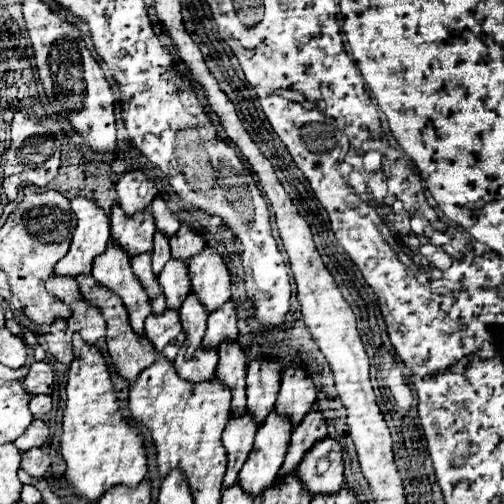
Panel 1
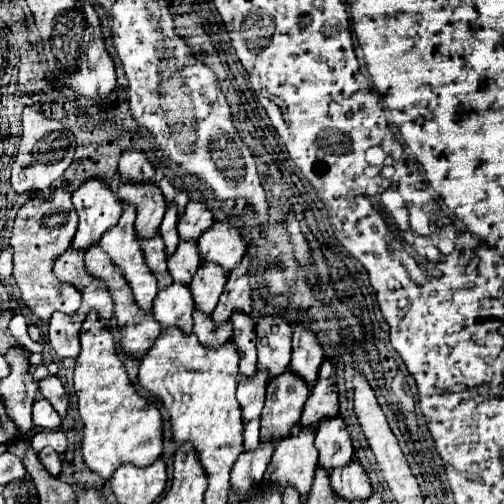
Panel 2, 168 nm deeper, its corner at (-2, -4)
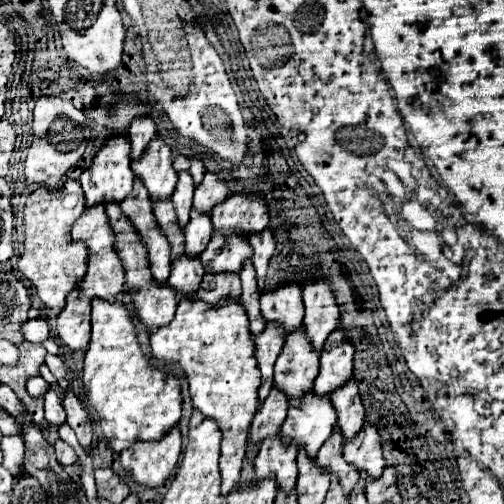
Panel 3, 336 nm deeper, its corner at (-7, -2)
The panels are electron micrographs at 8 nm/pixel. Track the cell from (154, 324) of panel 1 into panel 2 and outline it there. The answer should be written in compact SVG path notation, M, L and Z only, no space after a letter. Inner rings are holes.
M171 284L157 294L153 302L153 318L161 328L179 326L183 320L191 320L195 306L187 284Z

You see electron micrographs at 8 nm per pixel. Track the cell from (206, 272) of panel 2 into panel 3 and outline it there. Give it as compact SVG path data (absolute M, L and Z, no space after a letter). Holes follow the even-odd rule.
M214 230L208 248L200 254L200 260L206 272L220 274L228 270L238 274L244 258L250 256L252 256L252 246L248 242L248 236L236 230Z

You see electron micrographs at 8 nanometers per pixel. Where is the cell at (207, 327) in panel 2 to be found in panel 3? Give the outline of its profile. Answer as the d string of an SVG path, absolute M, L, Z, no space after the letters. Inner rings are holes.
M232 272L224 274L204 274L204 280L196 292L200 300L204 300L210 306L216 306L224 298L240 298L242 286L240 286L240 276Z

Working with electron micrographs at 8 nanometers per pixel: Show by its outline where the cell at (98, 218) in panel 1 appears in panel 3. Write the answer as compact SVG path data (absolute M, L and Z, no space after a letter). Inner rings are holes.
M114 132L112 136L108 136L108 140L104 142L104 146L98 150L98 154L92 160L92 166L82 172L80 176L80 184L86 196L86 206L94 206L98 202L122 202L122 198L126 198L132 192L132 182L134 182L134 172L130 168L130 140L126 134Z

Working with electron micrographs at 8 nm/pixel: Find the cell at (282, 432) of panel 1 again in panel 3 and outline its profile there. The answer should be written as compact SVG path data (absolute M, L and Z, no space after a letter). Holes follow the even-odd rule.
M298 328L298 330L286 334L286 344L274 366L274 386L278 390L284 390L288 394L288 398L298 398L298 396L306 394L308 390L312 390L312 382L316 380L318 366L320 366L320 354L308 342L304 328Z

